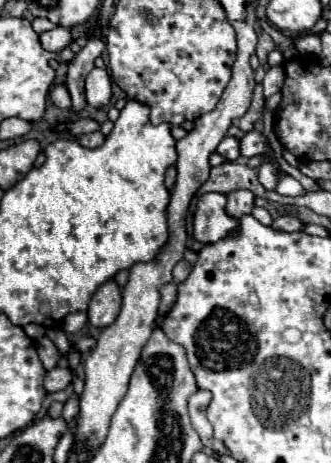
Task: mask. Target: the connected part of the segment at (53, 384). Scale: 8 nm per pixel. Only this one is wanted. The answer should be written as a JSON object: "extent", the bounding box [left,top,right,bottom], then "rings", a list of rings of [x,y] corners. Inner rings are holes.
{"extent":[45,367,73,391],"rings":[[[55,367],[45,377],[45,389],[47,391],[61,391],[73,381],[73,371],[67,367]]]}

